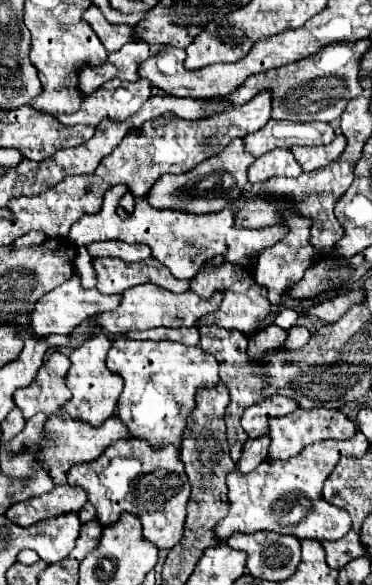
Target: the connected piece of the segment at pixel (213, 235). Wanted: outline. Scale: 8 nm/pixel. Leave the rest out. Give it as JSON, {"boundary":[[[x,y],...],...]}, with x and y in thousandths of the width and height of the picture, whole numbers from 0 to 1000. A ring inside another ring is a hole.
{"boundary":[[[296,326],[280,337],[274,361],[263,368],[226,368],[188,391],[183,409],[199,419],[242,419],[247,412],[333,412],[333,415],[387,415],[403,419],[414,443],[457,460],[457,467],[478,477],[516,477],[516,470],[548,456],[548,450],[581,436],[602,436],[613,450],[634,453],[683,453],[694,432],[710,422],[747,415],[774,391],[763,385],[737,385],[715,391],[656,391],[629,385],[629,364],[618,354],[586,364],[522,368],[522,364],[478,364],[409,354],[387,337],[366,340],[366,357],[344,374],[312,368],[296,347]]]}

